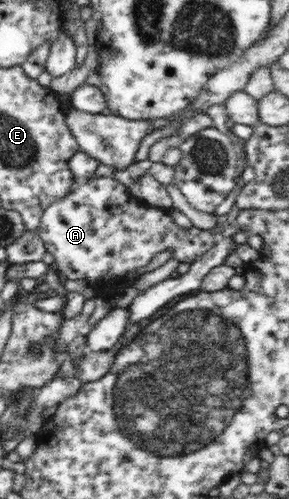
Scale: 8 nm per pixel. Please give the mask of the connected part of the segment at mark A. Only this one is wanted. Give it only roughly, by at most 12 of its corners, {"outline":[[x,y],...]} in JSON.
{"outline":[[114,178],[80,185],[37,236],[62,280],[117,297],[173,249],[196,262],[212,229],[174,227]]}

